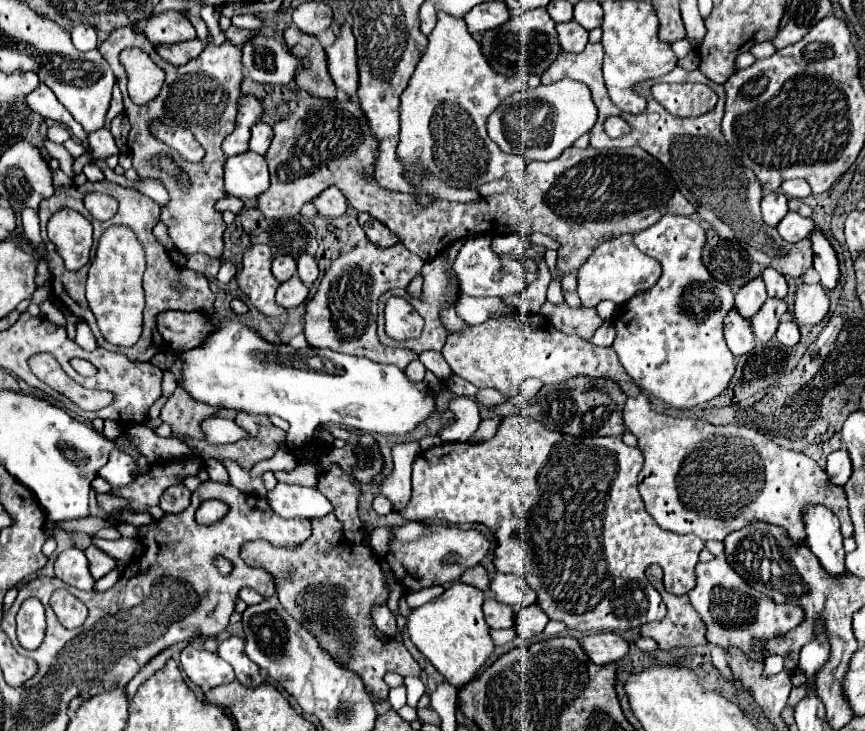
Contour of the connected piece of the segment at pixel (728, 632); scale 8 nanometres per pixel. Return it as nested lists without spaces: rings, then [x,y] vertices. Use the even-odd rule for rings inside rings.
[[[724,556],[714,558],[712,562],[700,562],[696,566],[696,588],[688,594],[694,610],[706,624],[706,638],[710,644],[724,648],[738,648],[750,658],[764,660],[764,654],[752,648],[754,640],[768,642],[778,636],[788,634],[804,620],[804,608],[796,604],[776,604],[768,594],[754,590],[728,562]],[[716,592],[716,602],[714,602]]]

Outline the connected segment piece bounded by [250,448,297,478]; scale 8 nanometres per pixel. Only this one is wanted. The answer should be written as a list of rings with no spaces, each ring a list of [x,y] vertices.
[[[278,448],[276,454],[270,458],[270,460],[264,460],[264,462],[258,462],[254,468],[252,468],[252,478],[258,478],[262,472],[266,470],[284,470],[284,472],[292,472],[297,466],[297,458],[290,452],[290,450],[282,450]]]

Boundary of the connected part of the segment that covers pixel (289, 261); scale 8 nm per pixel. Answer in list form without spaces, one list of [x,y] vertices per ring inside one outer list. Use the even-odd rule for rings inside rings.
[[[276,256],[272,262],[272,274],[278,282],[290,280],[296,274],[296,260],[292,256]]]

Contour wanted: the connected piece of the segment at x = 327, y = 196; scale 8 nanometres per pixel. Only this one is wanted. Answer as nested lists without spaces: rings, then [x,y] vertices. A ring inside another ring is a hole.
[[[334,186],[328,188],[328,190],[324,190],[318,198],[314,198],[312,204],[316,206],[316,210],[318,210],[320,216],[332,216],[332,218],[342,216],[346,212],[346,208],[348,208],[348,200]]]

